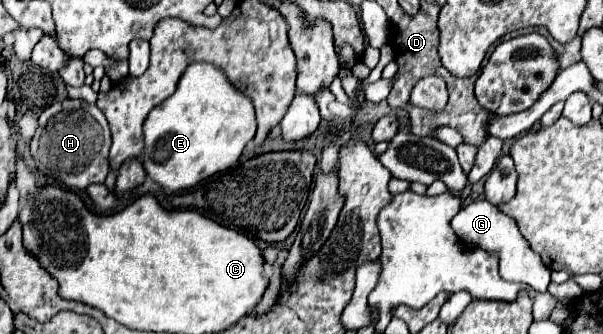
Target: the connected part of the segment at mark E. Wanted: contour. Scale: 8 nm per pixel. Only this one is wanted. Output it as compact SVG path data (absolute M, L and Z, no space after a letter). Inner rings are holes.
M195 62L195 64L189 64L189 68L185 68L175 94L149 112L143 126L145 148L143 148L141 160L149 178L157 182L165 194L187 192L193 186L197 186L201 180L235 166L243 148L255 136L255 130L257 130L257 124L255 124L255 110L253 110L251 98L243 94L237 86L233 86L227 80L227 76L213 64Z

